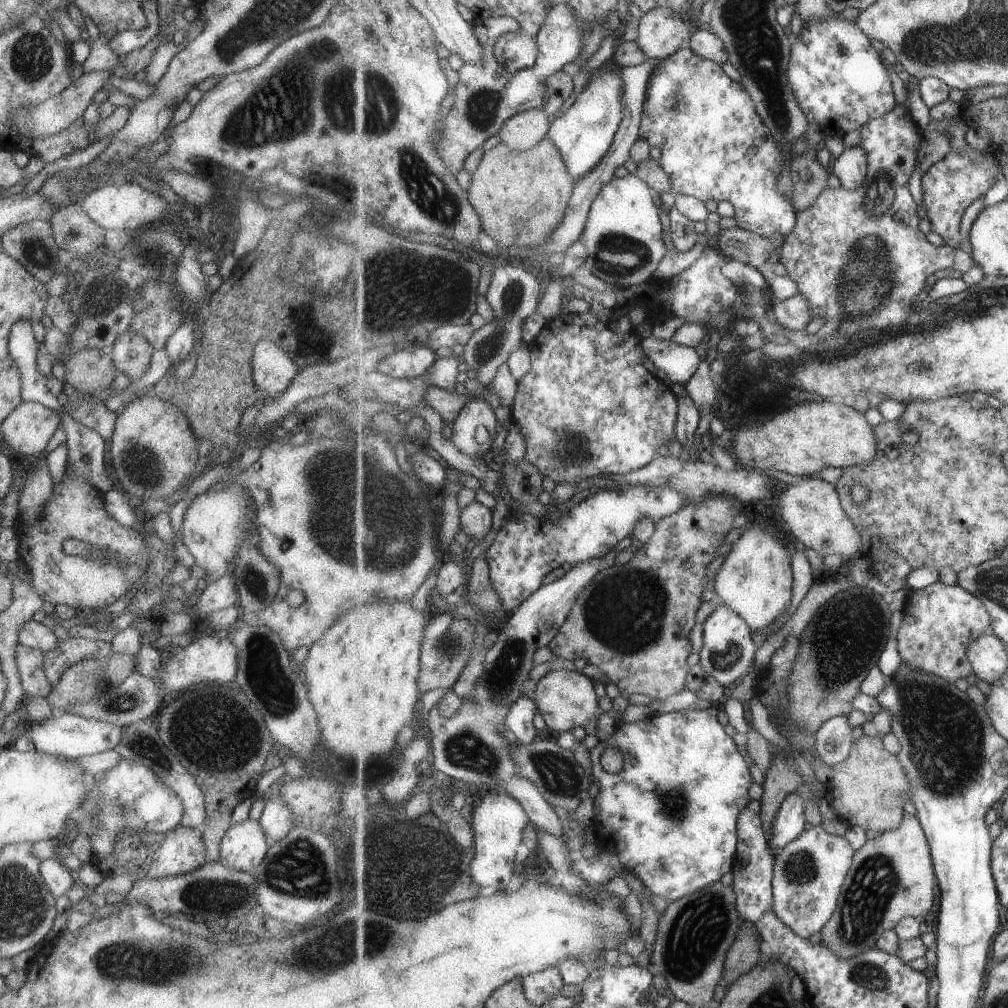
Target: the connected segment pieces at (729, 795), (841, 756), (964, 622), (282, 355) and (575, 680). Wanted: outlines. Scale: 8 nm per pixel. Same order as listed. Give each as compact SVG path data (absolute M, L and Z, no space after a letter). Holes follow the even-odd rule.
M708 708L706 710L688 710L688 711L673 711L671 713L662 713L662 714L652 714L648 716L646 719L640 722L634 722L634 723L627 723L625 721L622 721L621 724L617 726L617 730L615 733L605 741L600 741L599 744L591 751L591 758L592 758L592 764L590 766L592 774L594 779L597 779L601 785L601 790L599 791L599 794L594 799L594 810L595 810L595 822L599 822L601 826L604 827L606 832L609 834L610 842L614 842L616 846L610 846L610 848L616 848L618 850L618 856L620 856L620 860L622 860L623 863L625 863L625 868L633 873L637 878L639 878L641 881L643 881L643 884L649 888L653 894L657 894L658 896L662 896L665 899L668 900L668 902L676 902L676 900L680 898L684 898L684 896L688 896L688 894L692 894L694 892L698 892L700 888L706 888L708 884L714 884L715 882L718 882L718 880L722 880L730 870L734 871L734 867L736 866L736 858L739 854L739 844L740 844L740 835L739 835L739 828L740 828L740 815L743 814L744 810L750 806L752 802L752 794L750 794L750 788L754 786L754 776L752 776L752 766L750 766L750 763L748 763L748 760L746 760L746 756L740 752L740 742L736 742L734 740L733 736L730 736L728 732L726 732L726 722L723 713L720 710L717 710L716 708ZM608 748L619 748L620 751L623 753L623 758L625 759L624 767L621 772L618 774L611 774L610 772L606 772L604 770L604 766L602 766L602 754L608 750Z
M848 714L838 715L817 732L818 752L824 763L833 768L850 758L856 742L848 717Z
M940 580L928 588L915 590L904 611L897 637L903 664L954 684L958 679L967 678L975 672L970 656L972 642L993 632L994 628L991 613L982 597L976 596L960 583L948 586Z
M260 340L254 346L254 356L252 356L251 367L256 390L261 391L265 401L268 398L276 400L278 396L282 396L286 392L286 388L292 384L292 380L297 375L298 368L295 362L288 356L281 345L274 344L270 340Z
M562 669L549 672L541 679L537 685L535 701L548 728L563 733L578 726L584 727L595 719L600 712L601 699L596 690L596 681L592 677Z

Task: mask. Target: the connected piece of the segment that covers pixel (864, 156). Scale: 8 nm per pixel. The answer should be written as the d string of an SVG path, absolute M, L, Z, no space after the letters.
M860 144L846 149L836 158L833 170L844 188L858 190L868 180L869 164L870 157L868 156L868 152Z

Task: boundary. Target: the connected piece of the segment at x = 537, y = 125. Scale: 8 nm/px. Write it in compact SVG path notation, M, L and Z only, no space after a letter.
M544 108L517 112L504 125L501 140L510 148L526 152L549 136L552 125L553 117Z

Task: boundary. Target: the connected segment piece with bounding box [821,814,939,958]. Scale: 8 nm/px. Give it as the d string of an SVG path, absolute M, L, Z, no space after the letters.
M907 814L898 830L891 830L870 839L864 848L857 850L854 864L842 886L838 910L822 930L822 944L834 948L844 958L860 956L872 948L879 948L880 937L887 930L896 929L904 917L923 917L934 910L938 900L938 873L931 841L919 816Z

